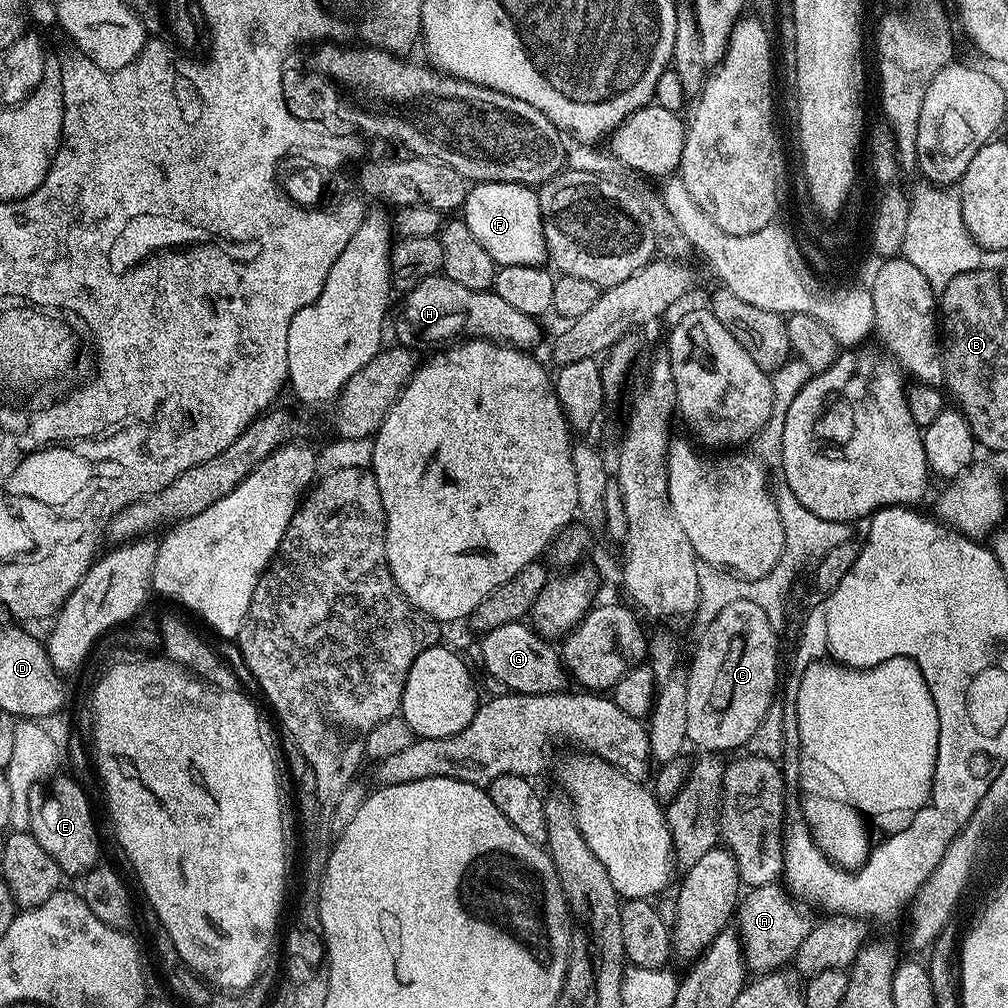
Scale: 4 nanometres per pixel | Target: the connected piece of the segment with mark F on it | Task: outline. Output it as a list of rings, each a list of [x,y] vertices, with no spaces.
[[[506,182],[473,183],[464,200],[462,219],[470,226],[470,234],[486,246],[486,254],[490,254],[496,265],[538,268],[549,263],[540,198],[535,187]]]

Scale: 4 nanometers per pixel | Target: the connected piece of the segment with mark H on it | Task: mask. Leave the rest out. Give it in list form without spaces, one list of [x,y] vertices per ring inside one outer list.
[[[437,274],[426,278],[414,286],[403,297],[404,309],[400,312],[400,332],[413,345],[416,344],[444,344],[440,346],[452,346],[464,341],[491,341],[493,344],[503,344],[512,349],[532,350],[532,347],[540,340],[541,321],[530,314],[521,314],[514,306],[509,306],[503,298],[498,298],[494,291],[478,292],[466,290],[466,286],[454,282],[448,276]]]

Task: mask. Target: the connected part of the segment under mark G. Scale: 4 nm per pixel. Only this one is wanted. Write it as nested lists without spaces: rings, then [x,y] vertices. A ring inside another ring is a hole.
[[[517,622],[498,626],[498,630],[492,630],[483,635],[484,640],[480,644],[480,656],[484,659],[484,668],[500,684],[505,684],[507,691],[522,696],[551,696],[554,692],[563,692],[570,683],[570,673],[564,667],[564,662],[559,651],[551,648],[549,641],[534,631],[527,623]]]

